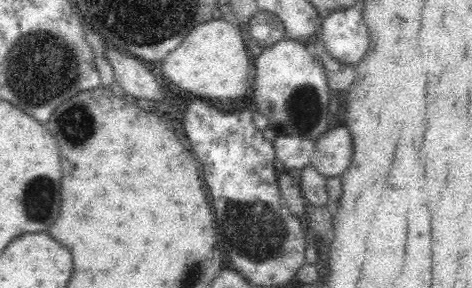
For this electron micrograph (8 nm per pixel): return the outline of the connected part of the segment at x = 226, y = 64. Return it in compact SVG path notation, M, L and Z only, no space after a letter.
M211 19L196 25L195 30L185 36L183 44L179 44L173 52L168 52L162 59L159 68L168 86L175 86L179 90L189 92L195 98L209 100L209 98L241 98L249 90L249 78L251 78L251 63L245 51L245 44L249 42L241 37L239 27L229 24L223 19Z

